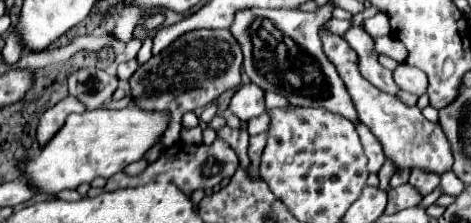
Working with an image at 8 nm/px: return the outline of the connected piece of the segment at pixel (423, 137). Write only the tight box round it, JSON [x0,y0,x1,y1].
[320,29,452,175]

